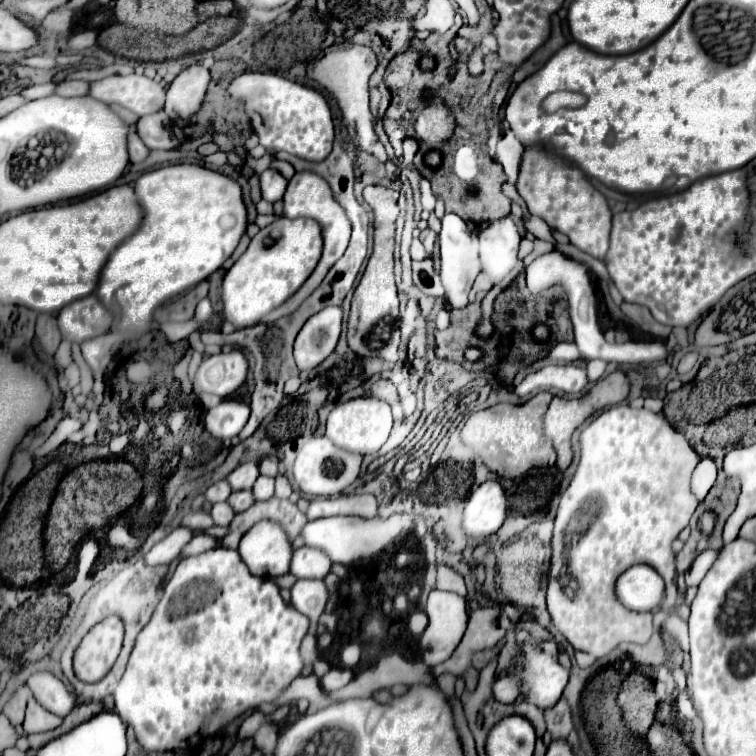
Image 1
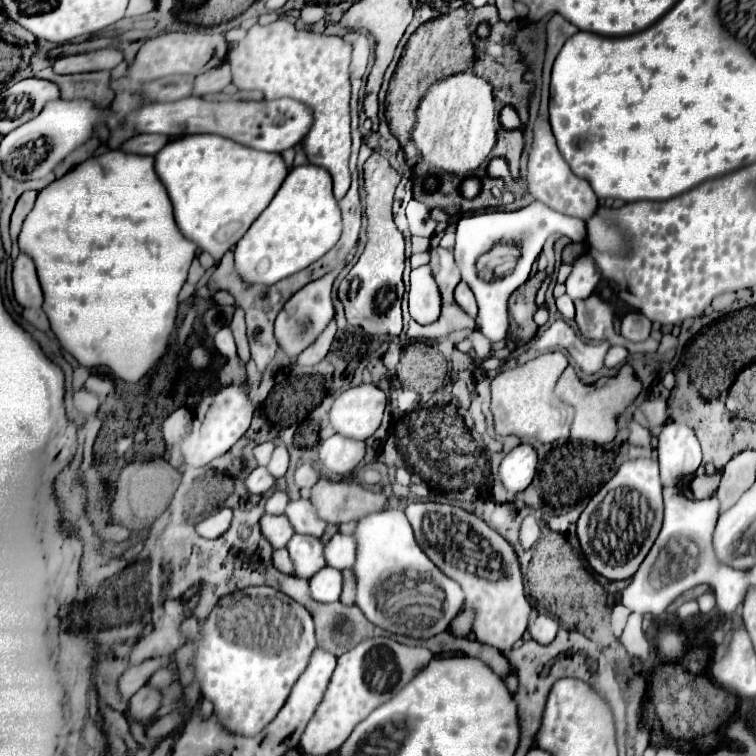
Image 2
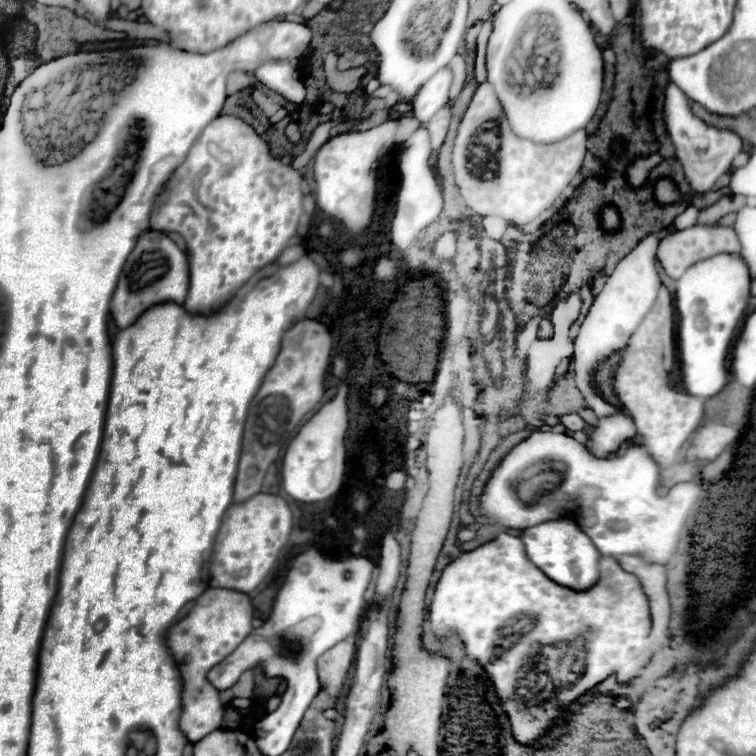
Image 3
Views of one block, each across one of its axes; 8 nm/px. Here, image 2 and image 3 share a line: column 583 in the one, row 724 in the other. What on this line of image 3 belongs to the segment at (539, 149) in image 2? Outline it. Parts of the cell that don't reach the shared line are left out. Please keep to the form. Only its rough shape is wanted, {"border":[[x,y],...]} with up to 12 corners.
{"border":[[208,588],[166,632],[190,744],[222,722],[208,672],[252,632],[248,594]]}

